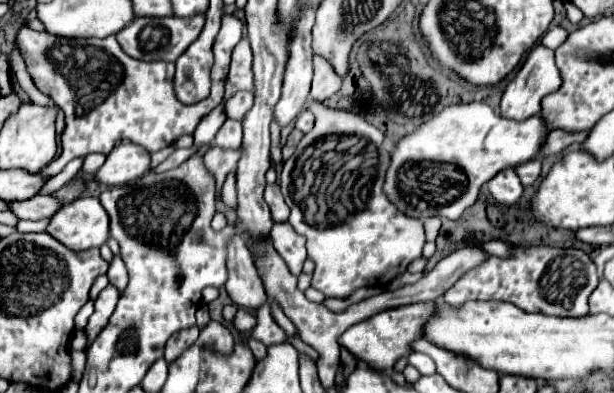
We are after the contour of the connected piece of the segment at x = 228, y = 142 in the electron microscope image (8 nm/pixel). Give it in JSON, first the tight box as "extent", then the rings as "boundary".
{"extent":[215,119,243,147],"boundary":[[[227,119],[223,123],[223,127],[219,129],[219,133],[215,135],[215,145],[219,147],[239,147],[241,145],[241,137],[243,137],[243,127],[241,121],[233,121]]]}

